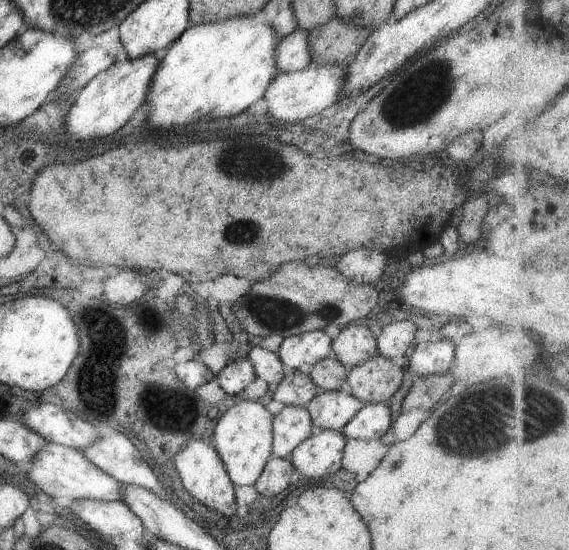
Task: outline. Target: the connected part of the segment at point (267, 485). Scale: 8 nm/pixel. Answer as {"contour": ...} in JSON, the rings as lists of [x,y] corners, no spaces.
{"contour":[[[270,458],[263,468],[263,473],[253,483],[254,489],[264,497],[274,497],[286,489],[292,470],[293,465],[288,458]]]}

